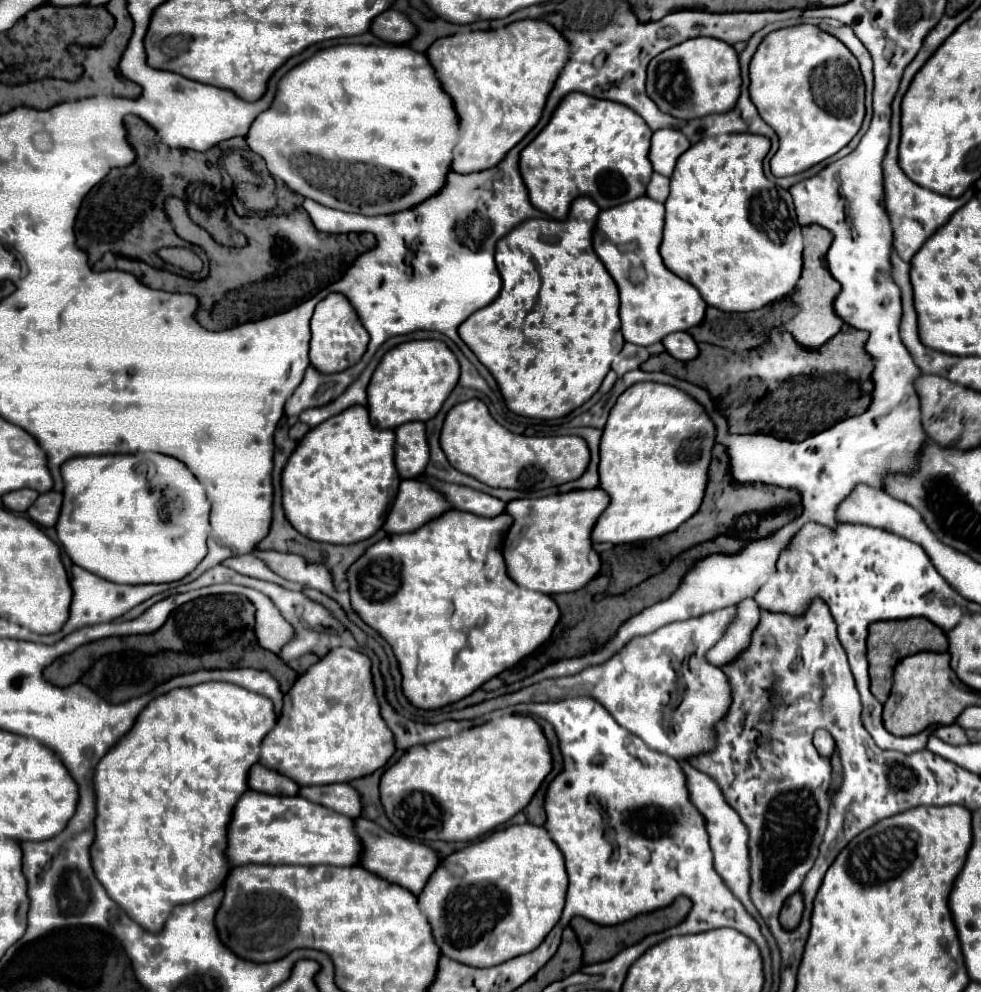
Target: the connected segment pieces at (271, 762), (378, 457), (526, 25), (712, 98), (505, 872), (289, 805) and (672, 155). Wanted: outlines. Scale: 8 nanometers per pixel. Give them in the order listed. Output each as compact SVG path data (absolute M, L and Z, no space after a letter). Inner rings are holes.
M337 648L297 678L297 682L285 696L281 718L263 740L259 762L263 766L269 766L271 770L277 770L279 774L291 776L295 782L301 782L301 786L321 786L369 776L375 770L383 768L395 754L395 750L397 746L393 732L381 718L381 710L375 698L369 656L353 648Z
M351 406L347 412L341 412L309 430L291 454L281 480L283 508L293 526L307 538L329 544L355 544L371 538L383 526L399 484L401 478L395 468L395 432L373 428L365 406Z
M519 20L499 30L453 34L431 44L427 56L453 98L461 122L453 172L471 174L497 166L529 134L569 54L567 38L543 20Z
M689 38L663 54L657 54L647 66L647 96L661 108L661 112L685 122L729 112L735 108L739 94L739 54L731 44L717 38Z
M517 824L465 846L443 858L441 866L419 896L421 910L431 922L437 944L447 958L471 966L497 966L529 950L535 950L559 922L565 908L567 870L563 852L543 826Z
M249 790L235 806L233 820L229 824L229 848L227 856L233 866L239 864L299 864L299 866L357 866L361 860L361 840L355 832L355 820L333 812L325 806L313 804L303 796L271 796Z
M665 128L657 130L651 140L649 160L653 164L653 170L663 176L671 176L677 158L691 146L689 138L681 130Z

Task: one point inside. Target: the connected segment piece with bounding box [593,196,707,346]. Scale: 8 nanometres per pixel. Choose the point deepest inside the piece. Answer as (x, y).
(654, 302)

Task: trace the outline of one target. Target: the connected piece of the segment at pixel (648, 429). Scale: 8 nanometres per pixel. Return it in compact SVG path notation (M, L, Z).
M639 382L627 388L613 406L601 438L601 488L611 496L609 508L597 520L593 542L637 542L675 532L701 506L709 482L709 464L715 446L715 424L705 408L687 392L659 382Z

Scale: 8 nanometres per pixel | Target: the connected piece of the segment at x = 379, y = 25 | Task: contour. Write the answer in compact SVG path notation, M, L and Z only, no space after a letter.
M387 10L373 20L371 32L385 42L407 44L409 40L415 38L417 26L405 14L397 12L397 10Z

